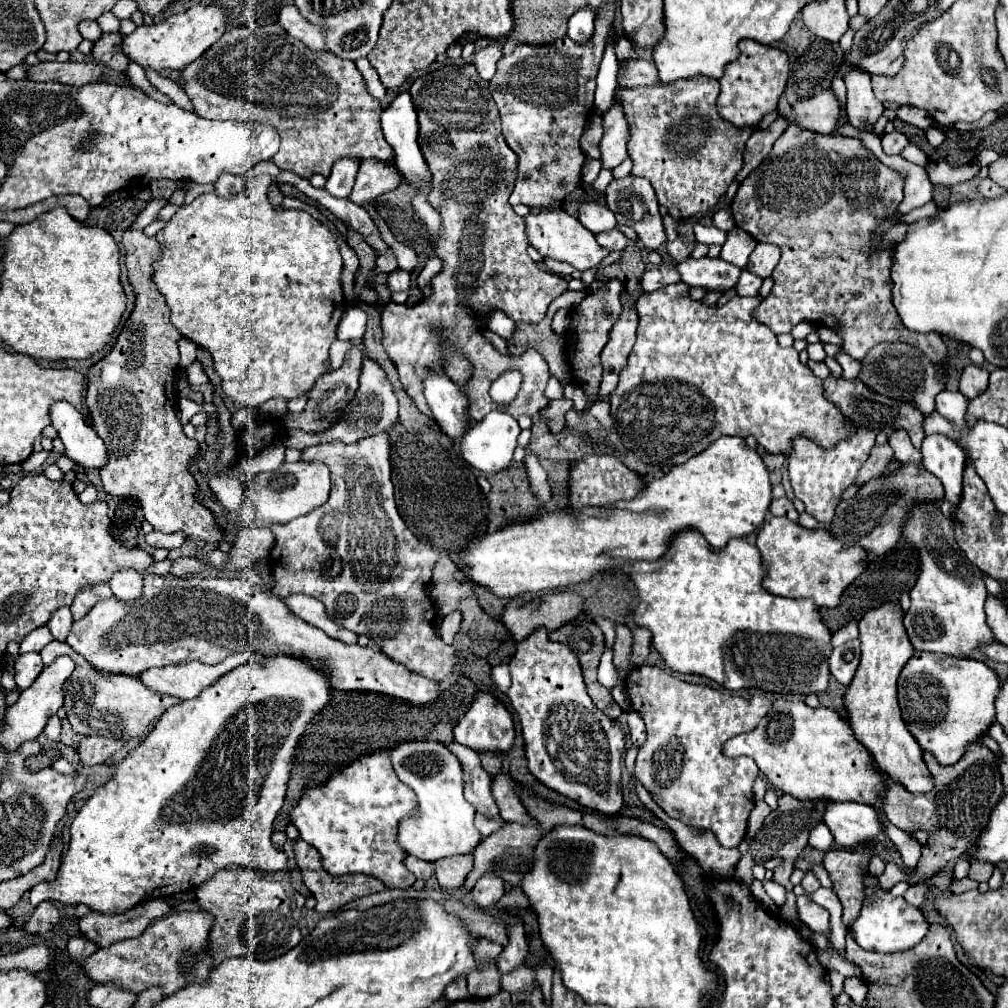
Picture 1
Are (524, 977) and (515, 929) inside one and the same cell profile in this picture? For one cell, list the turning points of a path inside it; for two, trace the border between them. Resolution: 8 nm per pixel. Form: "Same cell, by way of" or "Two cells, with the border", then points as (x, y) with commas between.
Two cells, with the border (502, 975), (511, 973), (511, 971), (514, 971), (521, 965), (526, 964)

